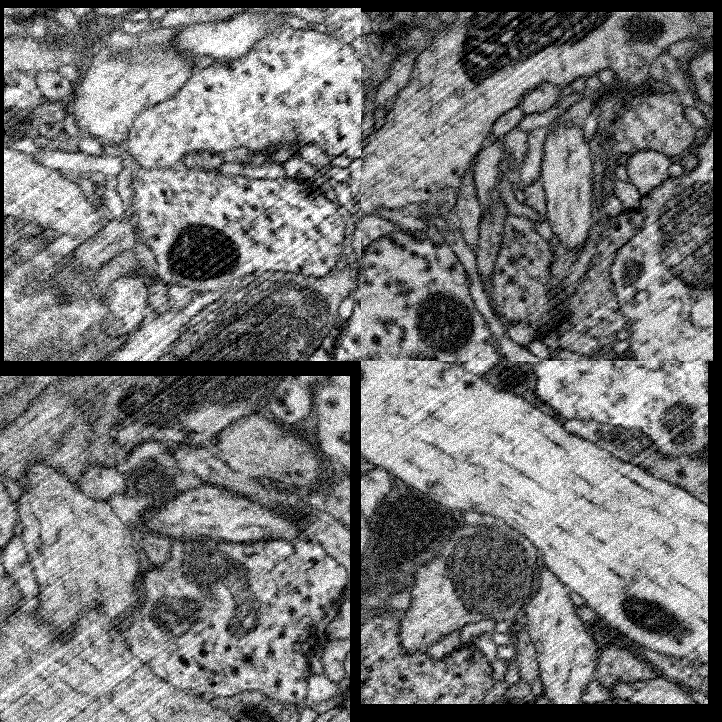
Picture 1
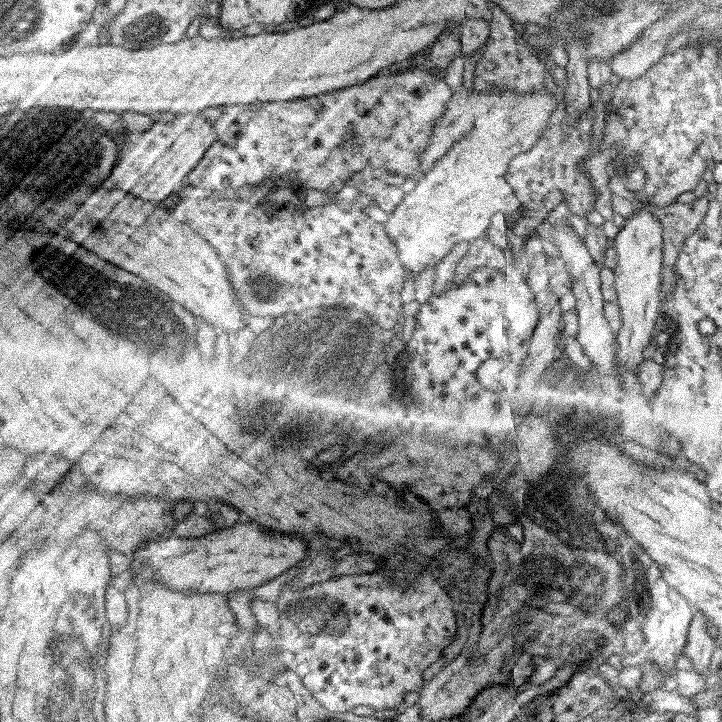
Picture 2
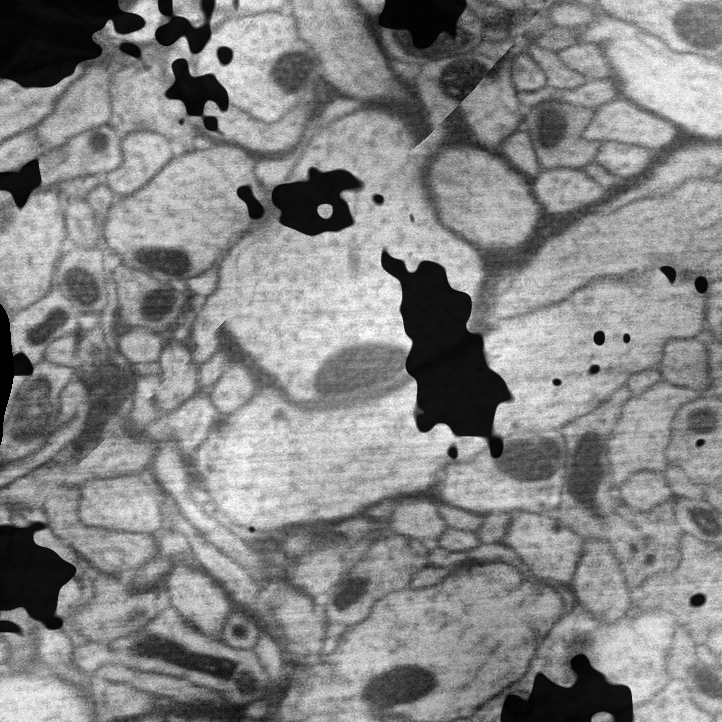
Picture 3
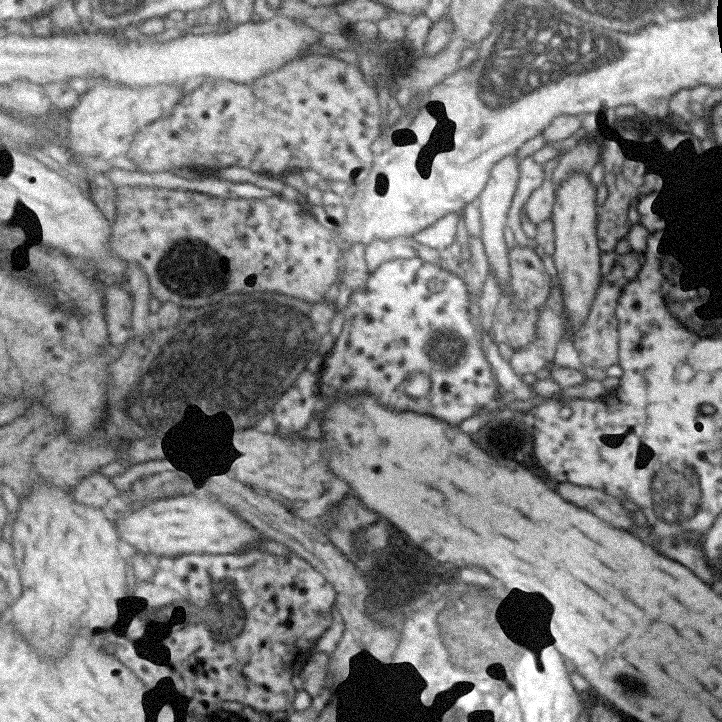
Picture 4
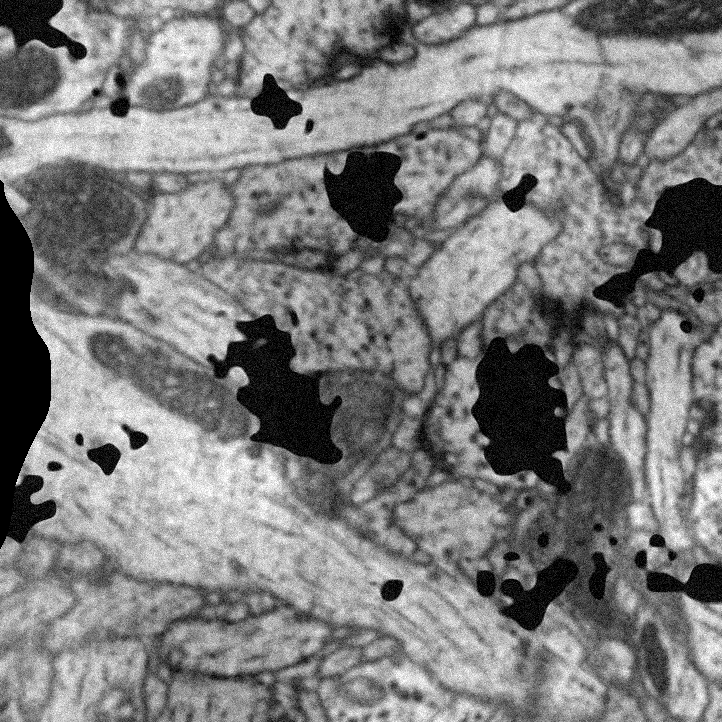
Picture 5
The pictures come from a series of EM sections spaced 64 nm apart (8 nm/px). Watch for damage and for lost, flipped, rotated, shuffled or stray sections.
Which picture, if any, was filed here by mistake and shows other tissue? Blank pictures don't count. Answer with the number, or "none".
3

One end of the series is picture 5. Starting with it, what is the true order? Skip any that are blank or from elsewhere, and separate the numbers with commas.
5, 2, 4, 1

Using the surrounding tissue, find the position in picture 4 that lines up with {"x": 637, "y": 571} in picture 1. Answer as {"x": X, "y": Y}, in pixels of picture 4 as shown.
{"x": 625, "y": 639}

